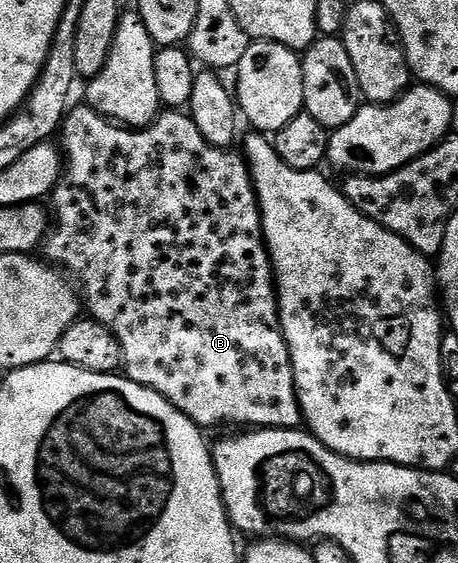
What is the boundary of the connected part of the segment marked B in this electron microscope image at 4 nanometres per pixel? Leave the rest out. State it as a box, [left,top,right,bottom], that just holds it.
[44,103,303,431]

